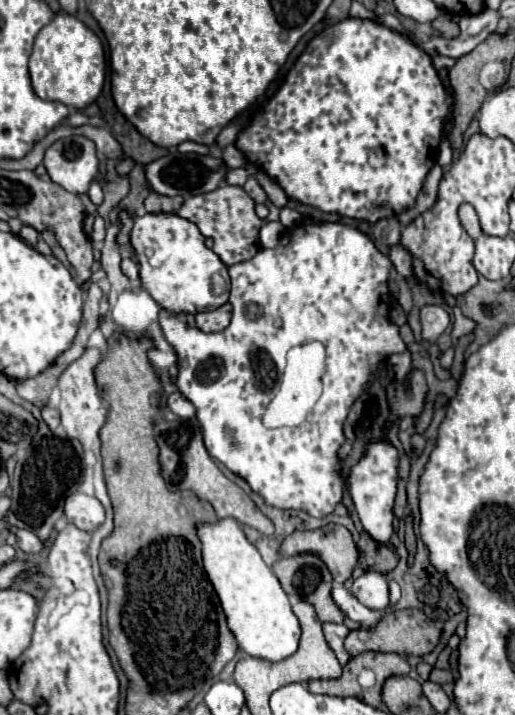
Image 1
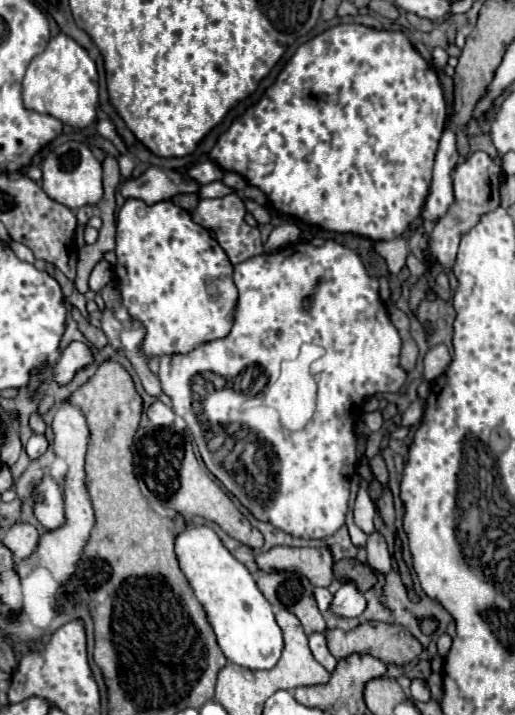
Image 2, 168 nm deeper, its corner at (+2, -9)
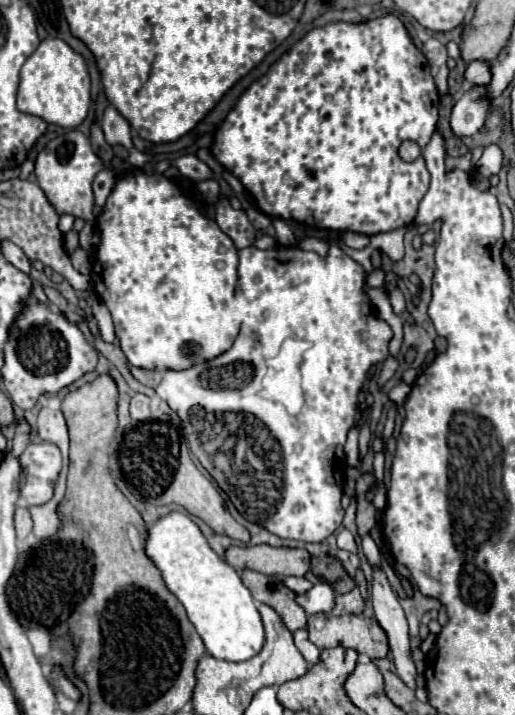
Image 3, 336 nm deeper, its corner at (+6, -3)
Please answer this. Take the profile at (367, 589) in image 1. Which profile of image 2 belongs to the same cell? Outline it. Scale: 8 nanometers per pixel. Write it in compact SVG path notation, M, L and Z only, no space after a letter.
M353 583L341 585L341 589L333 595L333 601L329 605L329 611L341 617L357 617L363 613L363 609L365 609L365 597L353 587Z

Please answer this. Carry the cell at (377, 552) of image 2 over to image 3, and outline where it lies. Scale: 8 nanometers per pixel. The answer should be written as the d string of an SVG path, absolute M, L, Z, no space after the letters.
M373 567L373 581L371 581L371 601L375 607L375 617L379 625L385 629L389 637L391 655L397 667L397 675L409 689L417 687L417 669L411 659L409 649L409 633L407 633L407 619L399 605L397 595L393 593L385 571Z

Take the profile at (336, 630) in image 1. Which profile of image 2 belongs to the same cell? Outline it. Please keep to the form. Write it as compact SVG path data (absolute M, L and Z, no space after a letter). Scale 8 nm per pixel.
M313 633L313 635L309 635L309 649L311 649L313 657L331 673L333 667L337 665L337 659L329 653L323 633Z

